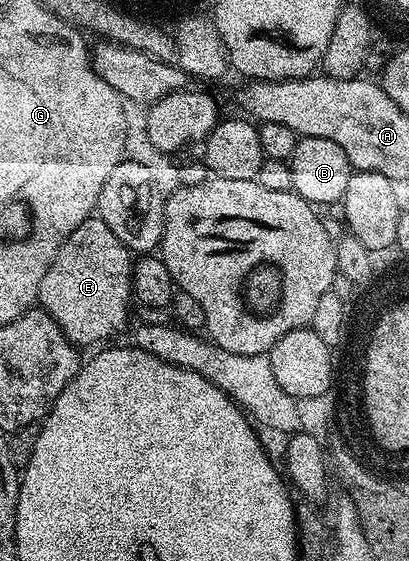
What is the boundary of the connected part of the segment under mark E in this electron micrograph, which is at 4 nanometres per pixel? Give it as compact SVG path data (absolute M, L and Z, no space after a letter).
M91 217L66 238L64 245L60 245L60 253L56 253L52 265L48 265L48 273L44 273L44 281L40 281L37 306L57 321L64 337L68 337L68 341L75 347L93 348L105 344L110 341L105 339L110 339L117 331L125 329L126 318L132 315L130 303L132 304L133 278L132 252L122 244L120 237L116 237L116 233L112 233L112 229L108 229L108 225L104 225L102 219Z

